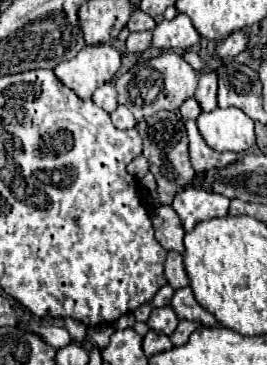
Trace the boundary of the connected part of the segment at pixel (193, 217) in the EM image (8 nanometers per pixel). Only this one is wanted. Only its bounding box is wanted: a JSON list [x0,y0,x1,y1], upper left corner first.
[172,188,230,230]

